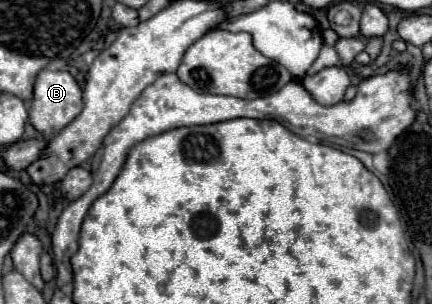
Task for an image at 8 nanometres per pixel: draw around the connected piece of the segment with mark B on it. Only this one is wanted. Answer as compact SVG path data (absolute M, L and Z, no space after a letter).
M40 71L34 83L34 95L30 101L28 121L30 125L42 135L50 137L52 133L62 131L78 113L82 111L82 89L78 87L76 79L68 71Z

